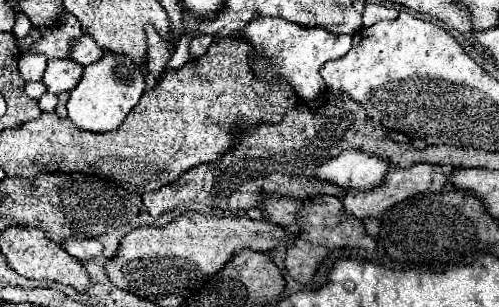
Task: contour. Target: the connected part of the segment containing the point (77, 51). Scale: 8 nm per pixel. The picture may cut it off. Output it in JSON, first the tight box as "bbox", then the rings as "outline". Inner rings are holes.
{"bbox":[71,36,103,66],"outline":[[[81,36],[79,42],[71,48],[71,60],[75,60],[81,66],[89,66],[97,62],[103,56],[103,50],[95,44],[91,36]]]}

